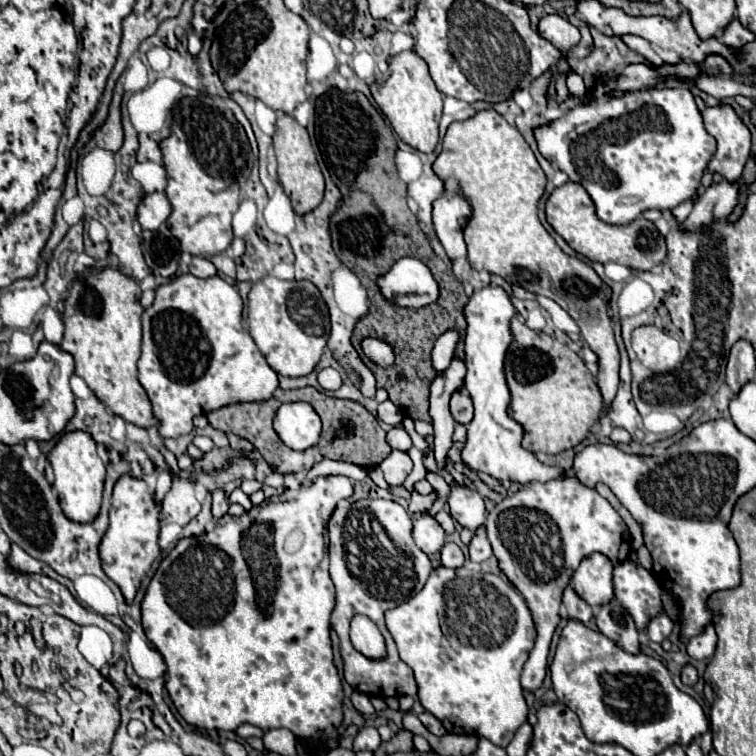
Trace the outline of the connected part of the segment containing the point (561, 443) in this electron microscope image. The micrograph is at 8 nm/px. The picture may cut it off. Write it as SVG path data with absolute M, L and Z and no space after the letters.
M512 318L514 350L506 366L512 392L508 414L524 426L522 446L530 452L560 454L580 444L600 418L604 398L584 360L546 332L530 330L520 318Z

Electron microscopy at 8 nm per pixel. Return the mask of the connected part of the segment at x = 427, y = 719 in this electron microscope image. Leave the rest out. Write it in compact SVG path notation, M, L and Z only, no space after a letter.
M422 712L422 714L418 714L418 718L420 718L420 722L422 722L432 734L436 734L436 736L444 736L444 734L446 734L444 726L440 724L440 720L438 720L436 716L432 716L432 714L428 714L428 712Z

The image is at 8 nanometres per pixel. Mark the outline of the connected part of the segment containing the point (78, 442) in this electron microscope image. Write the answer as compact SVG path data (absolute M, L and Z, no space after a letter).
M70 432L64 434L54 450L50 452L50 466L54 470L54 488L60 498L60 508L64 516L72 522L94 522L100 514L102 504L102 490L104 490L104 476L106 468L96 454L96 442L86 432Z

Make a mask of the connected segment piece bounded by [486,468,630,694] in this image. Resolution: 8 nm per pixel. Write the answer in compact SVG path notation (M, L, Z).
M568 468L564 470L564 478L556 478L550 482L532 482L522 486L518 492L506 496L502 502L498 502L486 516L486 534L488 540L492 544L494 556L500 560L500 568L502 572L510 578L510 582L516 586L516 590L522 594L522 598L526 600L536 628L538 628L538 638L536 638L536 646L530 652L528 662L524 664L522 670L522 690L526 692L534 692L542 686L542 680L546 676L546 658L548 658L548 646L552 640L552 634L560 622L560 602L562 602L562 592L568 586L574 570L578 568L580 560L586 558L592 552L600 552L604 556L610 558L610 562L616 566L620 562L624 562L630 556L630 534L628 528L624 524L624 520L620 518L620 514L610 506L610 502L606 498L602 498L596 490L586 488L576 476L574 472Z

